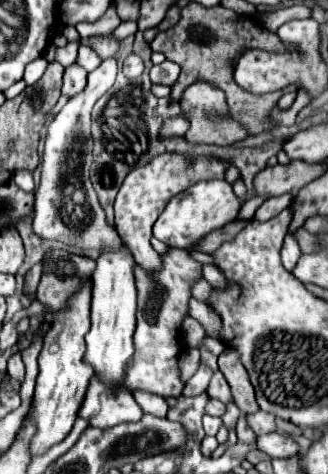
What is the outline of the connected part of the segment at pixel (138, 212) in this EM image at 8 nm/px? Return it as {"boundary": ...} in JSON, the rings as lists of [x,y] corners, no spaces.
{"boundary":[[[164,152],[154,156],[146,166],[140,166],[132,170],[124,184],[120,186],[114,212],[116,212],[116,230],[124,238],[124,242],[130,246],[130,252],[134,254],[136,264],[146,270],[148,274],[154,274],[162,270],[162,258],[160,254],[152,248],[150,238],[152,238],[152,226],[156,218],[162,214],[170,198],[176,194],[192,188],[200,180],[216,180],[224,178],[224,172],[232,166],[228,158],[218,158],[218,156],[186,156],[186,154],[176,154],[176,152]]]}

